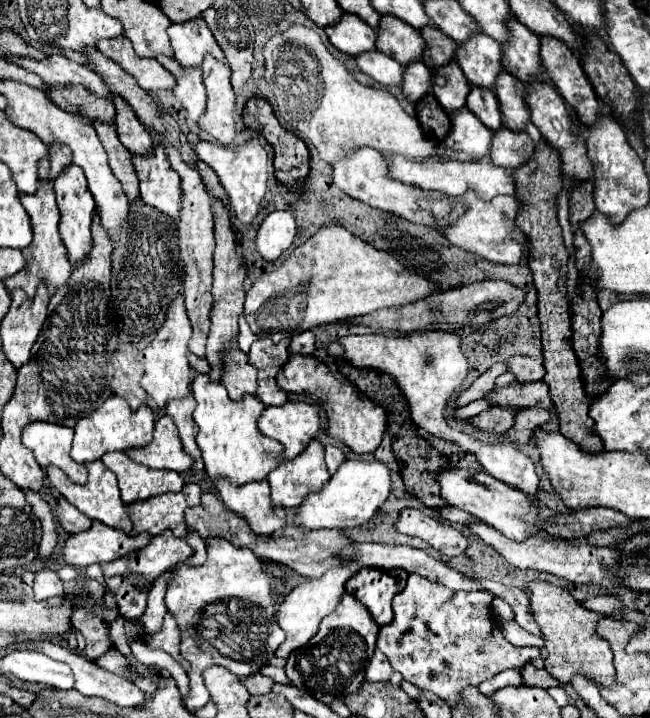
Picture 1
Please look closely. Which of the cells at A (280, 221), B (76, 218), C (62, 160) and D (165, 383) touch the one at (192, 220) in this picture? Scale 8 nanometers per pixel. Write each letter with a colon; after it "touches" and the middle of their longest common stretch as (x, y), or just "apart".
A: apart
B: apart
C: apart
D: touches (189, 321)

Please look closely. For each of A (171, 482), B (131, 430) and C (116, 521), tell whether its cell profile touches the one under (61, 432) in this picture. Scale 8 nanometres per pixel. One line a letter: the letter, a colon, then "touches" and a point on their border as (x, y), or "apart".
A: apart
B: touches (70, 449)
C: touches (68, 476)

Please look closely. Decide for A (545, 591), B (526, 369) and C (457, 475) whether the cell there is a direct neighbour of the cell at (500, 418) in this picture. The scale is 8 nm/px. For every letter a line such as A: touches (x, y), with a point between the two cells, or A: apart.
A: apart
B: apart
C: apart

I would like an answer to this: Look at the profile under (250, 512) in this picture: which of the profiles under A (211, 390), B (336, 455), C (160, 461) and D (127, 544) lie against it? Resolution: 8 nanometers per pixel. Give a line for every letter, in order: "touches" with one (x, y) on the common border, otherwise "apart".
A: touches (238, 485)
B: apart
C: apart
D: apart

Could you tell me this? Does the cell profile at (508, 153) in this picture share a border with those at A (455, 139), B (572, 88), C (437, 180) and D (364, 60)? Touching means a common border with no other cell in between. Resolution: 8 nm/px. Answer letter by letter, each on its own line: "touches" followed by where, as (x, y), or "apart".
A: touches (490, 144)
B: apart
C: touches (498, 165)
D: apart

